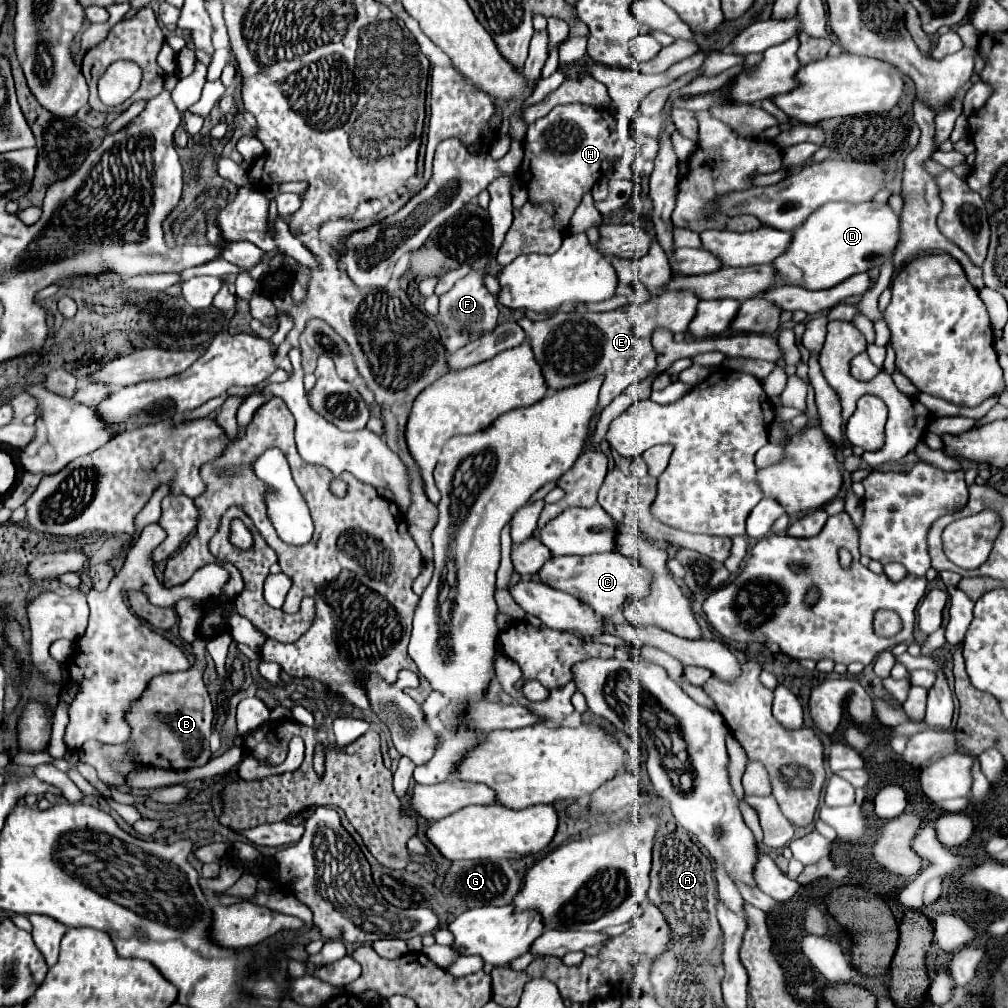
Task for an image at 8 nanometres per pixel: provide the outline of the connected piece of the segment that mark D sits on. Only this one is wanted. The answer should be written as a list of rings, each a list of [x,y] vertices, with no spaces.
[[[829,202],[817,208],[801,228],[793,230],[793,240],[785,254],[773,260],[773,268],[781,272],[783,284],[801,284],[809,290],[825,290],[845,278],[867,272],[893,254],[899,240],[899,216],[887,204],[877,202]]]

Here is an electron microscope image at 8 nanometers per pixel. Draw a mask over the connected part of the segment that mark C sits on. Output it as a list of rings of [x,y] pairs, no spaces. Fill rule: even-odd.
[[[617,552],[588,555],[551,556],[539,570],[541,582],[575,596],[577,600],[589,604],[599,616],[617,616],[623,612],[627,600],[639,600],[649,594],[651,574]]]

